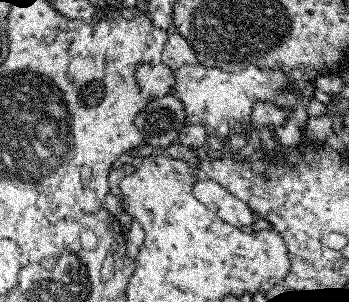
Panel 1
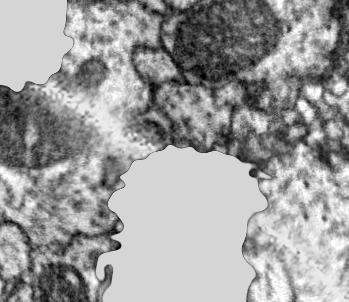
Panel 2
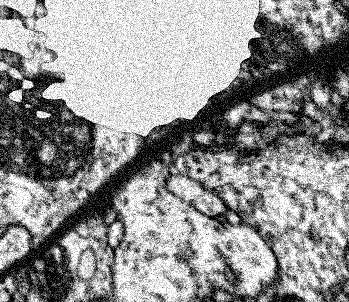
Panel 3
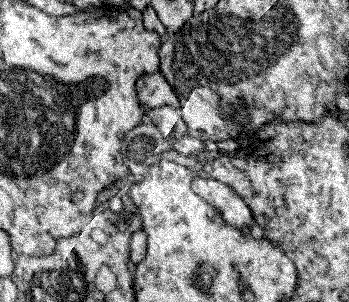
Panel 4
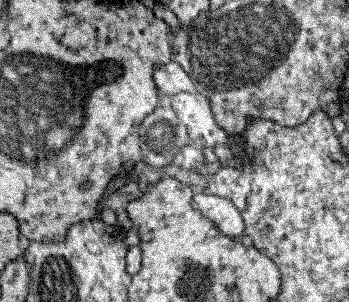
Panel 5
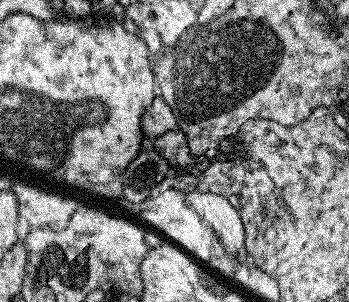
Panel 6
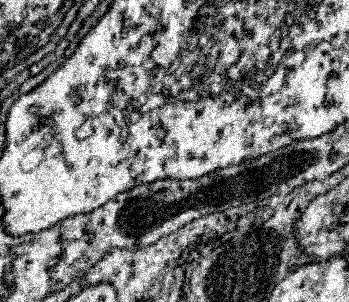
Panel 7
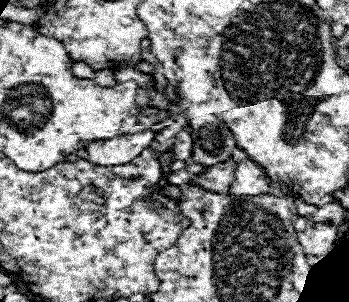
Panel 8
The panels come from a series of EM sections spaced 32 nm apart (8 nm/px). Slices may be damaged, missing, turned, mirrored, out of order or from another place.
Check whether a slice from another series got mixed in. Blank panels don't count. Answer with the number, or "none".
7

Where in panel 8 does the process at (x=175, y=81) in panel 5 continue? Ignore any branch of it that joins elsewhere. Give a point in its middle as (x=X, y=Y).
(x=250, y=180)

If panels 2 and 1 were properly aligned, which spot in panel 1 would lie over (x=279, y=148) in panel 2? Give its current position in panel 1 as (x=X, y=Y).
(x=302, y=145)

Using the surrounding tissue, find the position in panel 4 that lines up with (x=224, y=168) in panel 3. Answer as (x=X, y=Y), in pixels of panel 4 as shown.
(x=253, y=174)

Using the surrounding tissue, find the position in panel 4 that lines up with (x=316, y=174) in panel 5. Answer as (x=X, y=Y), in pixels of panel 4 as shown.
(x=332, y=164)

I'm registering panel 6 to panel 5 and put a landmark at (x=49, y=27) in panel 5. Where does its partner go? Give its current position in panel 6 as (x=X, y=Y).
(x=31, y=54)

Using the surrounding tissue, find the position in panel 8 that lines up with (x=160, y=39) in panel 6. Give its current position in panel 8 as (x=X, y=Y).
(x=305, y=216)

